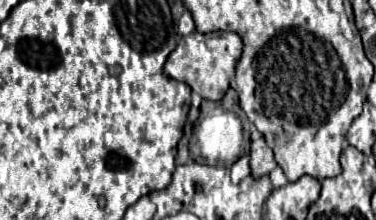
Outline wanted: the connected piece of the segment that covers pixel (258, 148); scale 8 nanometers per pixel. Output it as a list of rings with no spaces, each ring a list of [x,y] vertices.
[[[264,139],[252,141],[252,151],[250,151],[250,169],[252,169],[252,177],[262,177],[268,175],[274,167],[276,167],[276,159],[272,149],[266,145]]]

